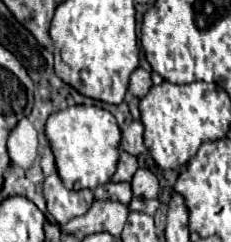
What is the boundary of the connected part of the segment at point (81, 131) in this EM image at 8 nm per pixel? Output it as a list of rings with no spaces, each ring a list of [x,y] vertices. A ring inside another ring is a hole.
[[[73,105],[65,111],[49,115],[45,123],[45,135],[57,163],[57,173],[67,189],[95,189],[111,181],[119,159],[121,133],[115,117],[109,111],[95,105]]]

